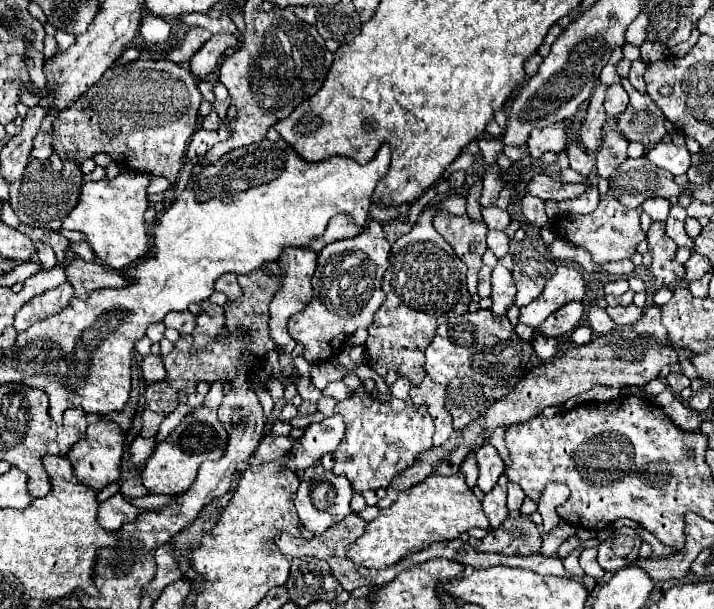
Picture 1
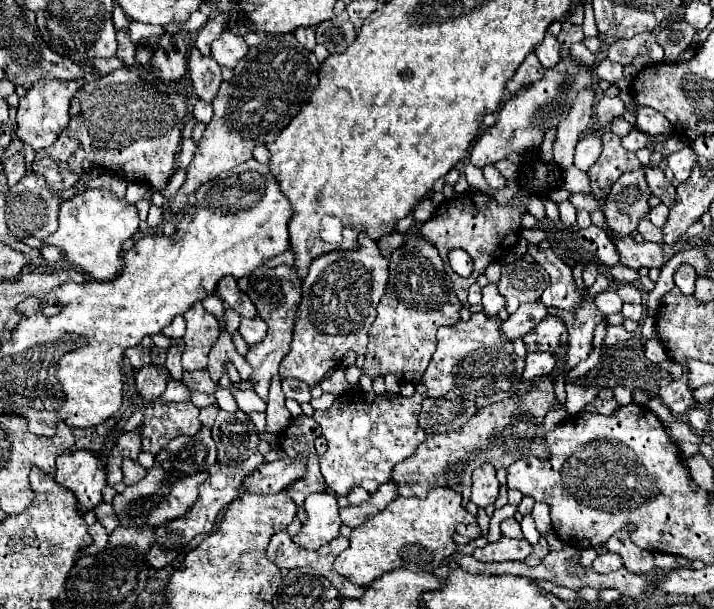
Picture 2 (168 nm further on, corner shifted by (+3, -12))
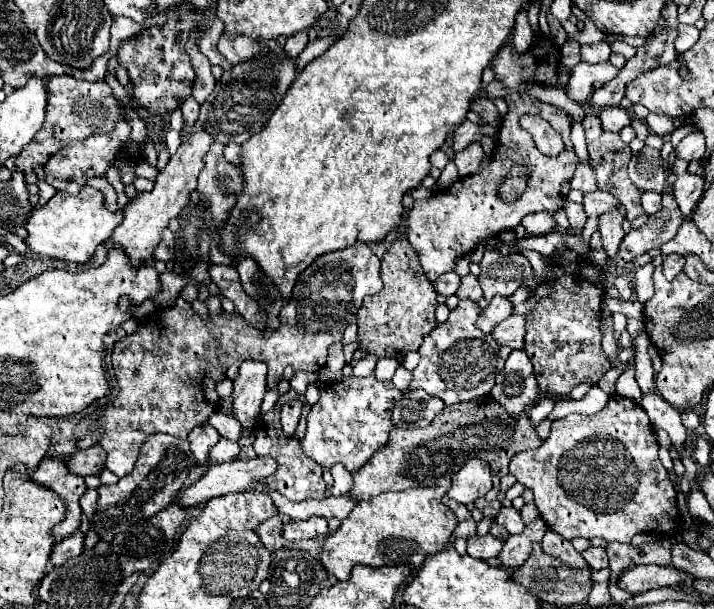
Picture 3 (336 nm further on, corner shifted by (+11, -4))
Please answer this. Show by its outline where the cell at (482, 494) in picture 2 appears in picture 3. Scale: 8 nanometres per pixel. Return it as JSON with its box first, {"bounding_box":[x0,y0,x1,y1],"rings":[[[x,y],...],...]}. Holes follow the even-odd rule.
{"bounding_box":[448,460,492,504],"rings":[[[468,460],[454,476],[452,476],[452,488],[448,490],[448,496],[454,498],[460,504],[474,502],[482,498],[488,490],[492,490],[492,480],[490,480],[490,466],[480,460]]]}

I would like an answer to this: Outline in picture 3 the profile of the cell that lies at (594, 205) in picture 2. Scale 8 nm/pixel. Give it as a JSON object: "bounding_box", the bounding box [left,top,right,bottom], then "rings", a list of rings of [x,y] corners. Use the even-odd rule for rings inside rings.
{"bounding_box":[582,190,618,216],"rings":[[[600,190],[584,194],[584,202],[582,204],[584,204],[588,216],[600,216],[606,210],[618,208],[618,200],[612,198],[612,194],[606,194],[606,192],[600,192]]]}

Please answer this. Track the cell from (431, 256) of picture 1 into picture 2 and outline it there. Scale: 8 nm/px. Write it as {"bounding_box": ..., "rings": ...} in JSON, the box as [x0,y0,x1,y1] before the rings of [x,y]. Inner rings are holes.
{"bounding_box":[362,236,462,384],"rings":[[[422,236],[408,238],[390,258],[390,282],[376,306],[378,316],[370,328],[370,342],[362,368],[364,374],[370,378],[394,374],[400,382],[418,384],[436,348],[436,330],[456,324],[460,320],[460,310],[462,304],[452,292],[452,282],[444,276],[436,248]]]}

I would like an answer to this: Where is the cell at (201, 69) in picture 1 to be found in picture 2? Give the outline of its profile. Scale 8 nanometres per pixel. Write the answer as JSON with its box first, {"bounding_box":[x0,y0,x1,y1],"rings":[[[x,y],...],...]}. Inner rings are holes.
{"bounding_box":[212,30,250,68],"rings":[[[226,30],[218,40],[214,40],[214,44],[212,44],[212,58],[220,66],[234,68],[238,64],[238,60],[248,54],[248,50],[250,50],[250,46],[244,42],[242,36]]]}

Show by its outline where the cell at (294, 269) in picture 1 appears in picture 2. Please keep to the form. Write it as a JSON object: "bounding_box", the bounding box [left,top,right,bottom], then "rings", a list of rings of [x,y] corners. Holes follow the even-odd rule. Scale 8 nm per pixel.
{"bounding_box":[246,264,300,402],"rings":[[[286,264],[276,266],[276,268],[260,266],[248,278],[246,294],[254,302],[254,306],[258,310],[258,316],[268,324],[266,338],[262,342],[254,344],[246,354],[246,360],[252,366],[252,374],[250,374],[252,388],[264,402],[268,402],[270,380],[272,380],[272,376],[278,374],[278,366],[280,366],[282,358],[288,354],[288,350],[290,350],[292,328],[294,328],[294,312],[296,312],[296,308],[300,304],[300,280],[296,280],[296,272],[294,272],[292,266],[286,266]]]}

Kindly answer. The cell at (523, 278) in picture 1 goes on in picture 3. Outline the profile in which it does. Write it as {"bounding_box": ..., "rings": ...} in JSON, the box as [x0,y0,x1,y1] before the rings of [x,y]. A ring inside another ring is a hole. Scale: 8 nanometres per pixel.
{"bounding_box":[478,246,532,300],"rings":[[[488,246],[480,262],[482,274],[478,276],[484,298],[492,300],[494,296],[512,296],[526,278],[532,278],[532,266],[522,254],[504,256],[496,248]]]}

